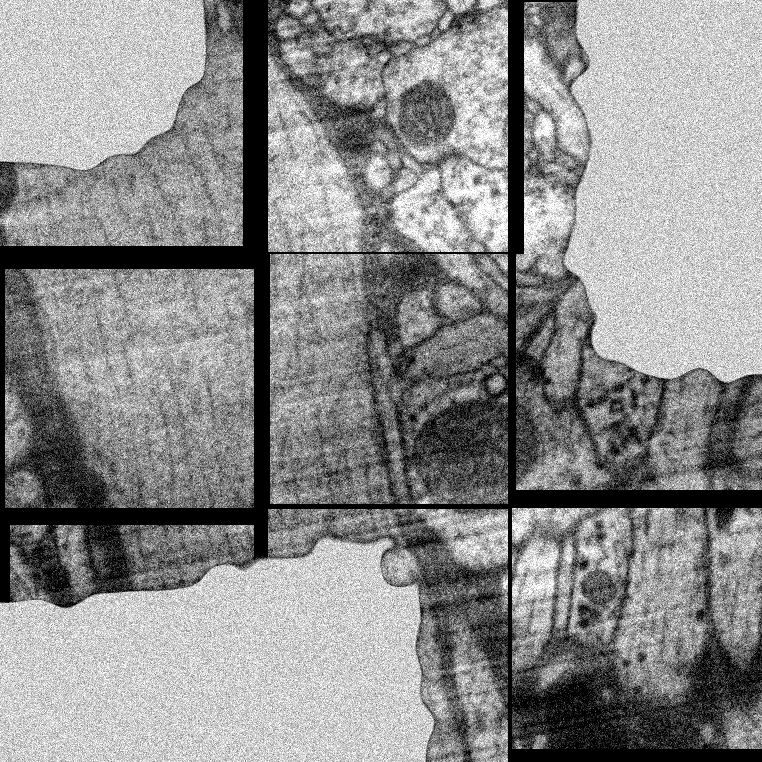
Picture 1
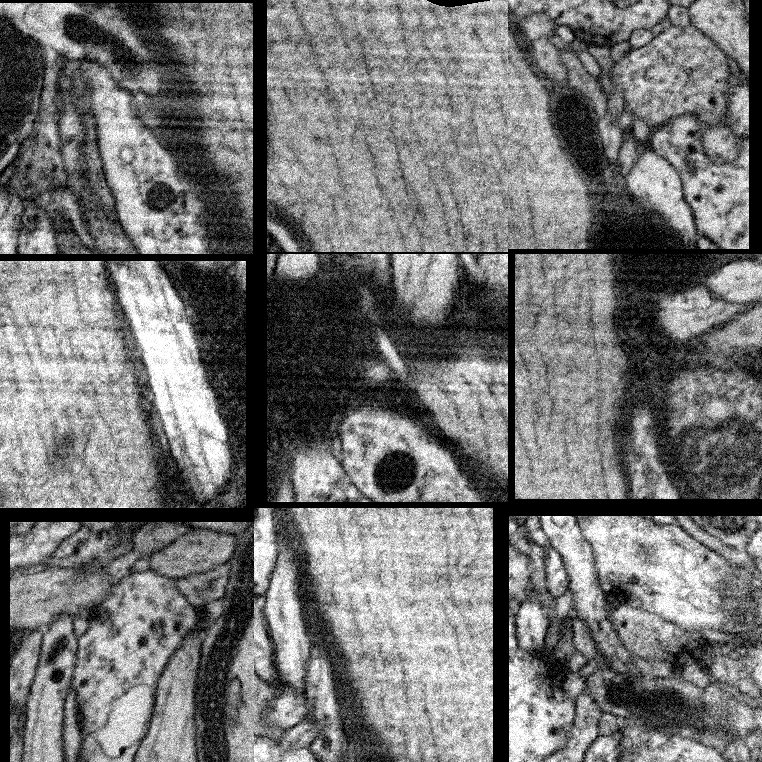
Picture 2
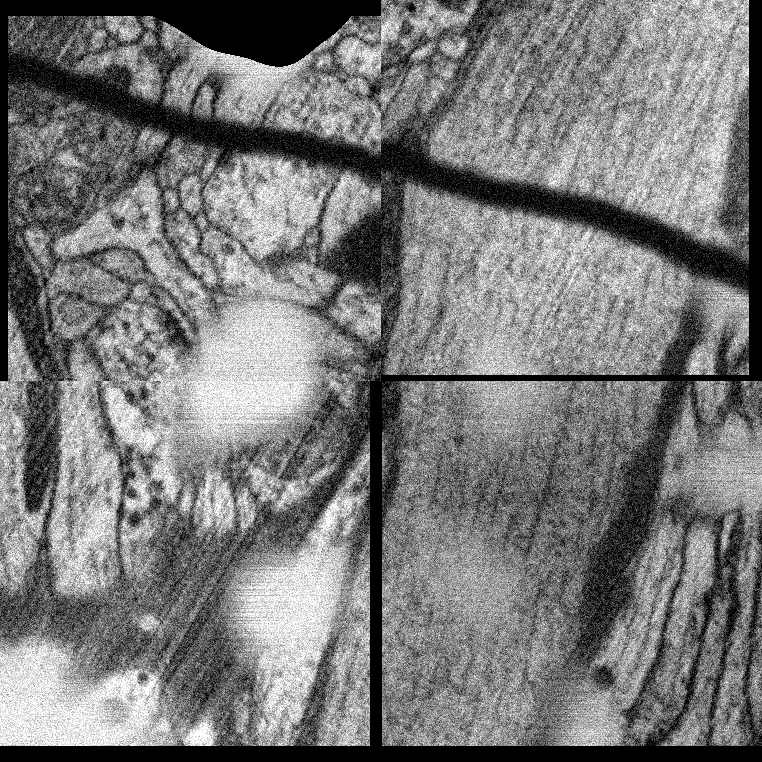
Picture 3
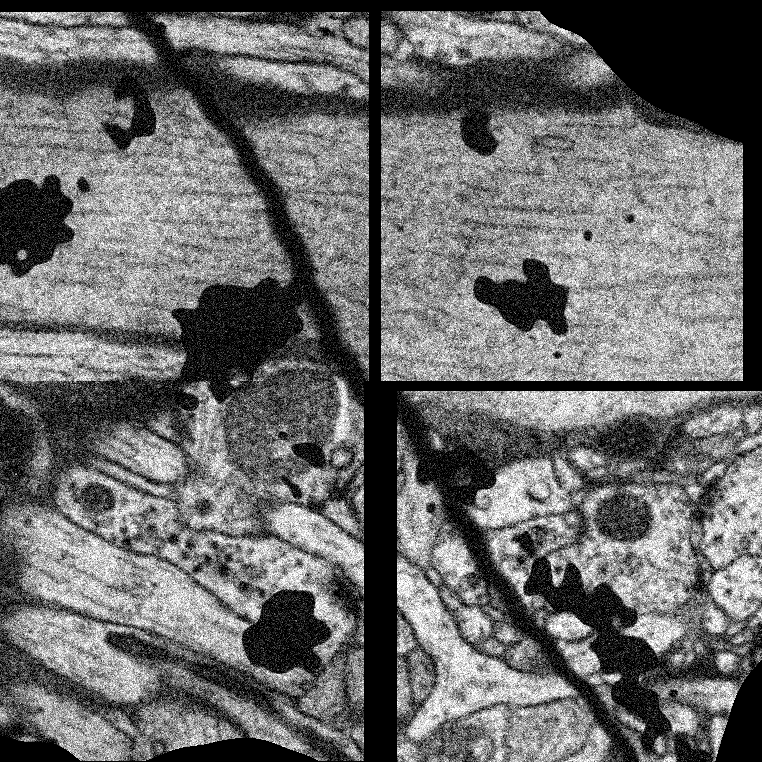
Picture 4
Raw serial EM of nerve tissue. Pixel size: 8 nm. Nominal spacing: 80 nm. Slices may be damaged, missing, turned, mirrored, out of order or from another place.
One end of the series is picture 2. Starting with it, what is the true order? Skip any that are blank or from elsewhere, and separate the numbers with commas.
2, 3, 4, 1

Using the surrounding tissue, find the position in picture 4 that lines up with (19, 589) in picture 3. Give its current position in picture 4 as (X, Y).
(35, 628)

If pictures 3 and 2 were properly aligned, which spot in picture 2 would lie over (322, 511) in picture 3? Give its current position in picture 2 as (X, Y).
(168, 291)

